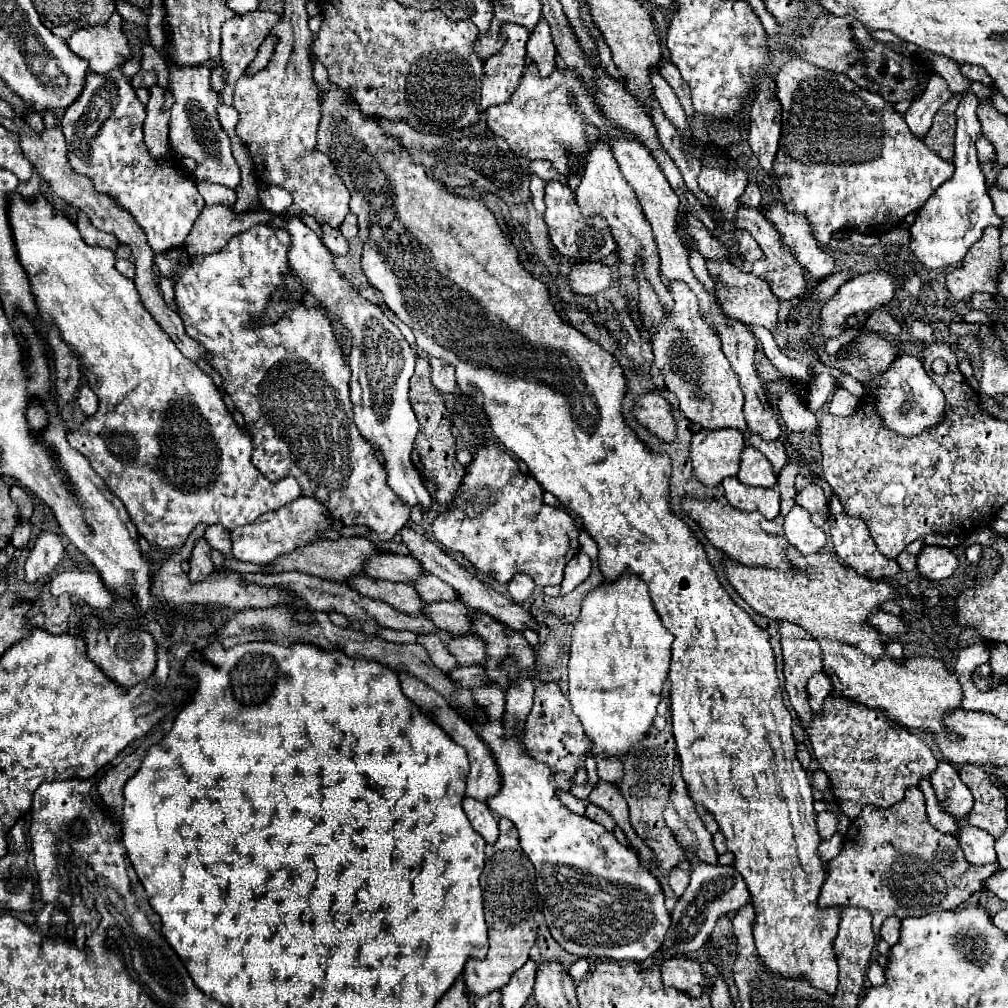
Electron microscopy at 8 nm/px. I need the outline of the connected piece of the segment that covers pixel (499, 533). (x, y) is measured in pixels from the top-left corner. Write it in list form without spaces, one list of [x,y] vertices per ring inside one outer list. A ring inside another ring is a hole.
[[[479,446],[473,462],[467,466],[467,476],[457,492],[453,508],[435,518],[433,534],[445,548],[461,552],[475,570],[489,574],[499,584],[507,584],[513,574],[525,572],[533,578],[537,588],[559,586],[565,564],[579,552],[579,528],[575,526],[573,518],[563,508],[547,506],[543,502],[543,492],[537,480],[523,476],[515,460],[497,446]]]

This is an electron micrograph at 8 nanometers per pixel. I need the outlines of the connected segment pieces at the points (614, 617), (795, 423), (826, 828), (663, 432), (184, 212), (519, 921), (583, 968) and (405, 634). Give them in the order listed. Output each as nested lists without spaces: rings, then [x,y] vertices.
[[[625,574],[617,580],[617,584],[605,584],[587,594],[571,636],[569,700],[573,712],[579,716],[589,740],[593,742],[593,756],[603,760],[621,760],[635,744],[639,744],[647,736],[653,726],[653,718],[657,716],[663,682],[667,680],[671,644],[673,634],[669,634],[661,624],[649,600],[647,584],[643,584],[635,574]]]
[[[777,384],[777,388],[781,386],[781,416],[785,420],[787,430],[795,430],[795,432],[805,432],[811,434],[817,428],[817,418],[815,414],[801,404],[793,392],[785,392],[785,384]]]
[[[819,812],[817,814],[817,826],[819,826],[819,836],[821,836],[821,840],[827,840],[827,838],[831,838],[833,834],[835,834],[835,830],[837,830],[837,818],[833,816],[833,814],[825,814],[825,812]]]
[[[645,394],[637,404],[633,414],[641,424],[645,424],[653,434],[657,434],[665,442],[673,442],[677,438],[677,420],[675,410],[669,400],[661,394]]]
[[[121,68],[109,74],[87,74],[81,96],[61,118],[61,130],[67,140],[67,158],[75,172],[93,180],[97,192],[113,196],[131,212],[147,234],[155,254],[183,246],[193,222],[205,208],[193,178],[175,174],[175,158],[157,162],[149,156],[143,142],[145,106],[139,102]]]
[[[499,818],[499,837],[493,844],[493,856],[485,862],[485,868],[481,874],[481,888],[483,888],[483,904],[485,904],[485,922],[489,928],[489,952],[483,962],[469,960],[463,970],[463,982],[465,982],[467,994],[477,996],[477,998],[481,998],[493,990],[501,990],[509,982],[511,974],[515,970],[519,970],[529,960],[529,950],[533,948],[535,938],[537,938],[537,922],[533,920],[535,912],[537,912],[535,870],[533,870],[533,864],[529,864],[529,858],[525,856],[525,852],[521,852],[519,836],[517,836],[515,824],[511,820]]]
[[[579,958],[575,964],[571,964],[569,974],[571,974],[571,978],[573,978],[575,982],[583,980],[583,978],[589,974],[589,962],[587,962],[585,958]]]
[[[383,629],[377,632],[377,636],[395,643],[416,643],[417,641],[417,634],[408,631]]]

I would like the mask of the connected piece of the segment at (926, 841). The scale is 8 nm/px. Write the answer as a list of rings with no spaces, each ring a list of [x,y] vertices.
[[[913,786],[905,792],[905,798],[889,808],[873,808],[865,806],[861,814],[851,822],[845,840],[843,850],[839,856],[835,856],[827,864],[827,880],[819,894],[819,908],[829,906],[861,906],[871,912],[873,916],[873,932],[879,936],[881,924],[889,916],[907,918],[907,916],[925,916],[933,912],[945,912],[955,910],[961,904],[965,904],[975,892],[983,890],[983,882],[999,870],[999,864],[989,866],[971,866],[959,846],[959,840],[951,834],[943,834],[935,830],[925,812],[925,798],[923,792]]]

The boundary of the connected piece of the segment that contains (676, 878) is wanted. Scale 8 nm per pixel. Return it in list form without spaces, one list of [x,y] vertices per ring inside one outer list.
[[[673,868],[669,872],[669,886],[677,896],[681,896],[685,892],[685,888],[689,886],[689,874],[683,872],[681,868]]]

